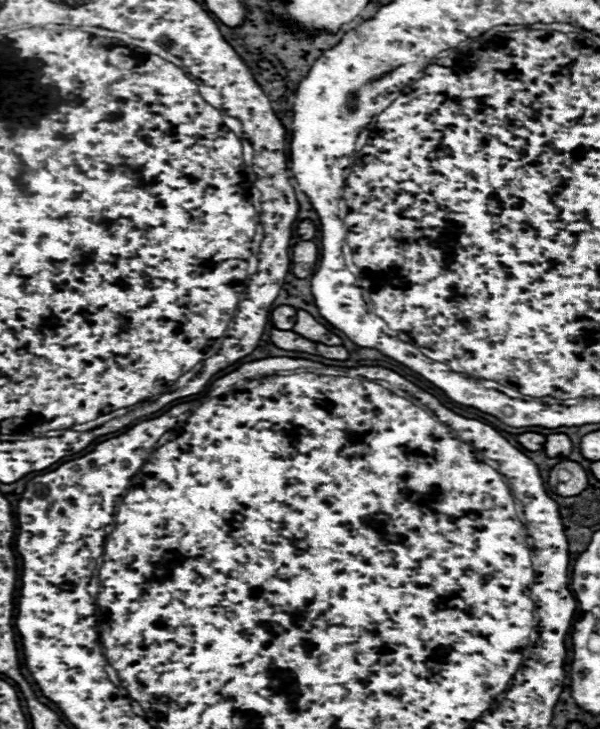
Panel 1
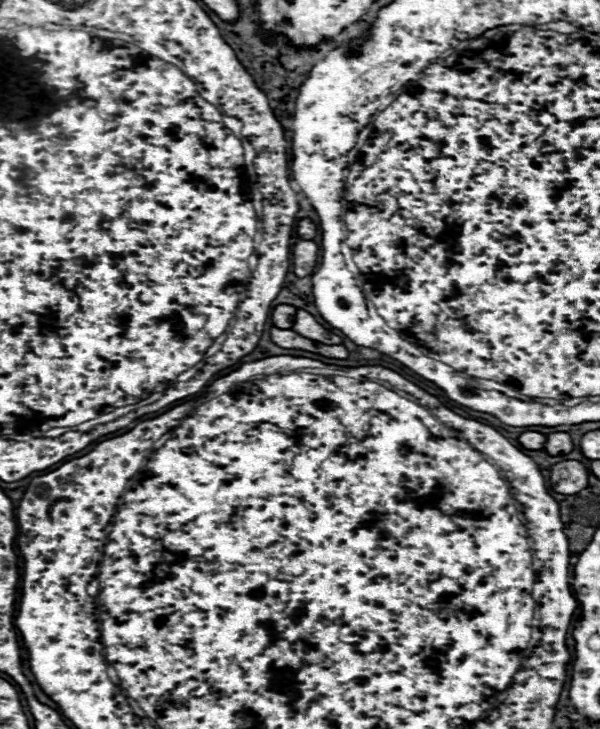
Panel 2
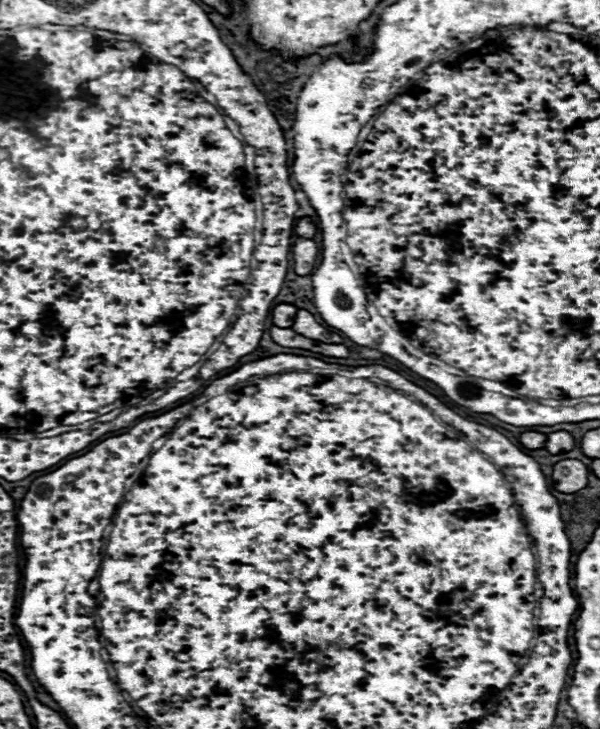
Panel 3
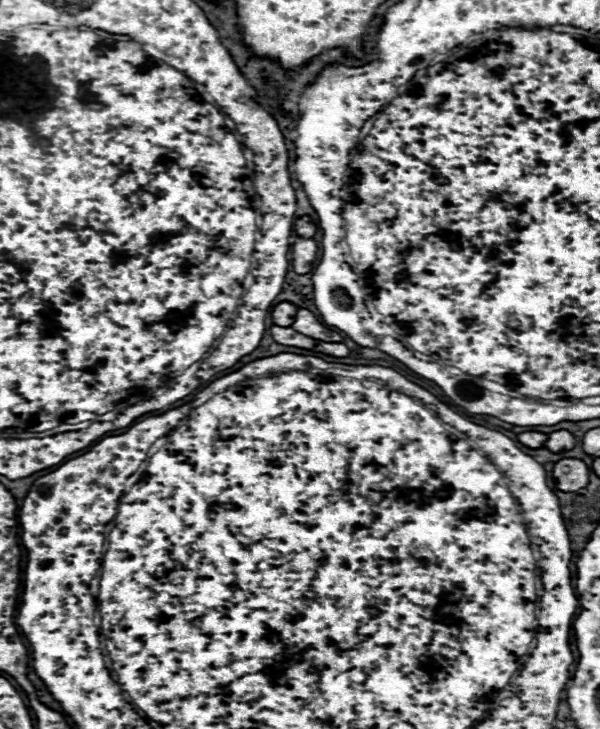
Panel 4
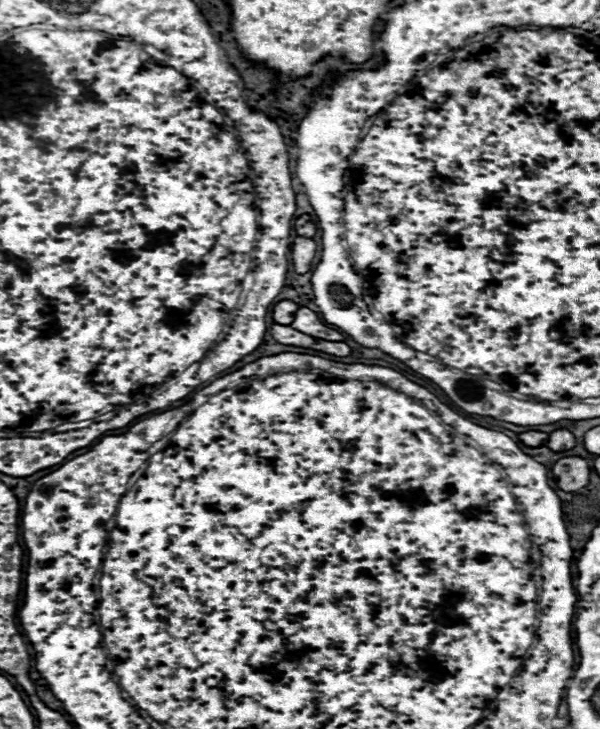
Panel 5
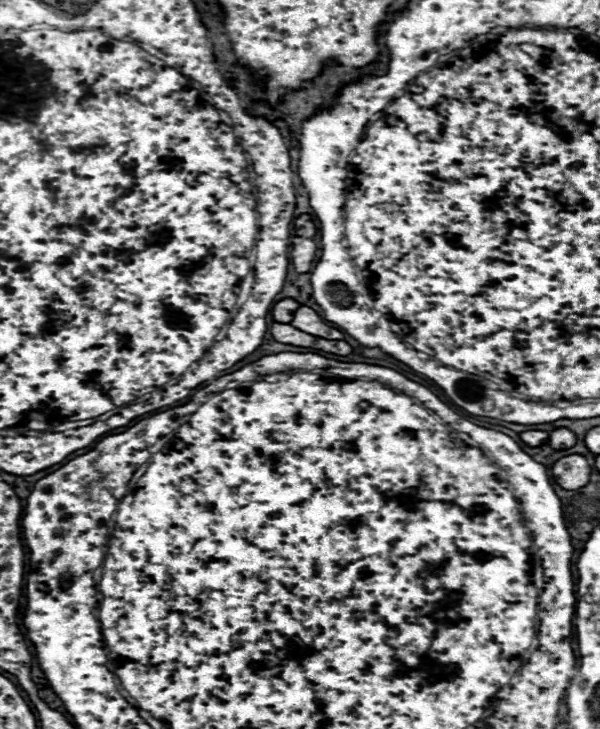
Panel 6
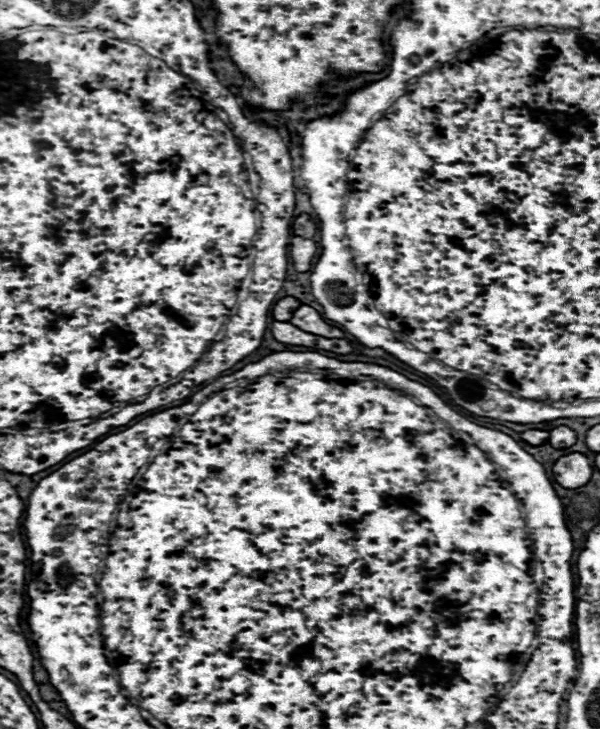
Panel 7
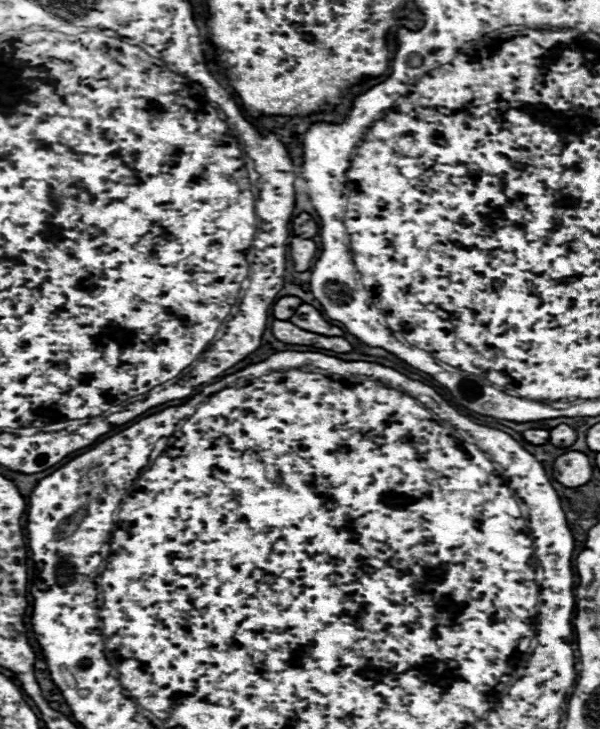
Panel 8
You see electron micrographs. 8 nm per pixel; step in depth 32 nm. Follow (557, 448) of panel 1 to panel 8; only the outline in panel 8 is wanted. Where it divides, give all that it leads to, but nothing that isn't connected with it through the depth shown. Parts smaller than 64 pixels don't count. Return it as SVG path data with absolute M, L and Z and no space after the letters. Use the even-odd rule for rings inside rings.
M560 424L556 428L550 430L550 442L558 448L566 448L572 446L576 442L576 430L568 424Z

